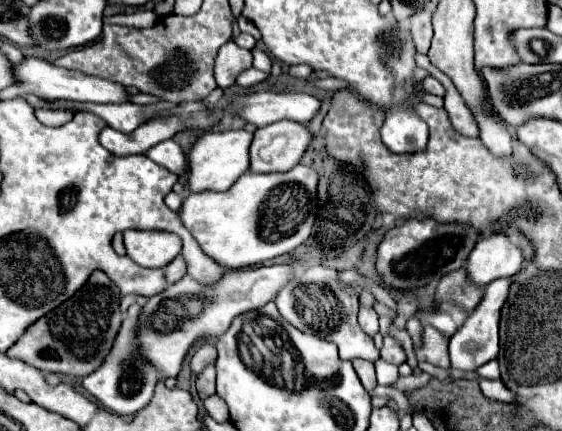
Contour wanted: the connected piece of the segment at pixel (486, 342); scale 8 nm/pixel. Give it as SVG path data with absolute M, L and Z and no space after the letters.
M501 278L491 282L485 288L485 294L479 302L479 306L469 314L469 318L465 320L465 324L449 338L449 358L451 358L451 368L457 370L465 370L465 372L473 372L475 368L483 366L489 360L495 360L499 354L499 338L497 338L497 328L499 328L499 314L501 314L501 306L507 298L511 280Z

